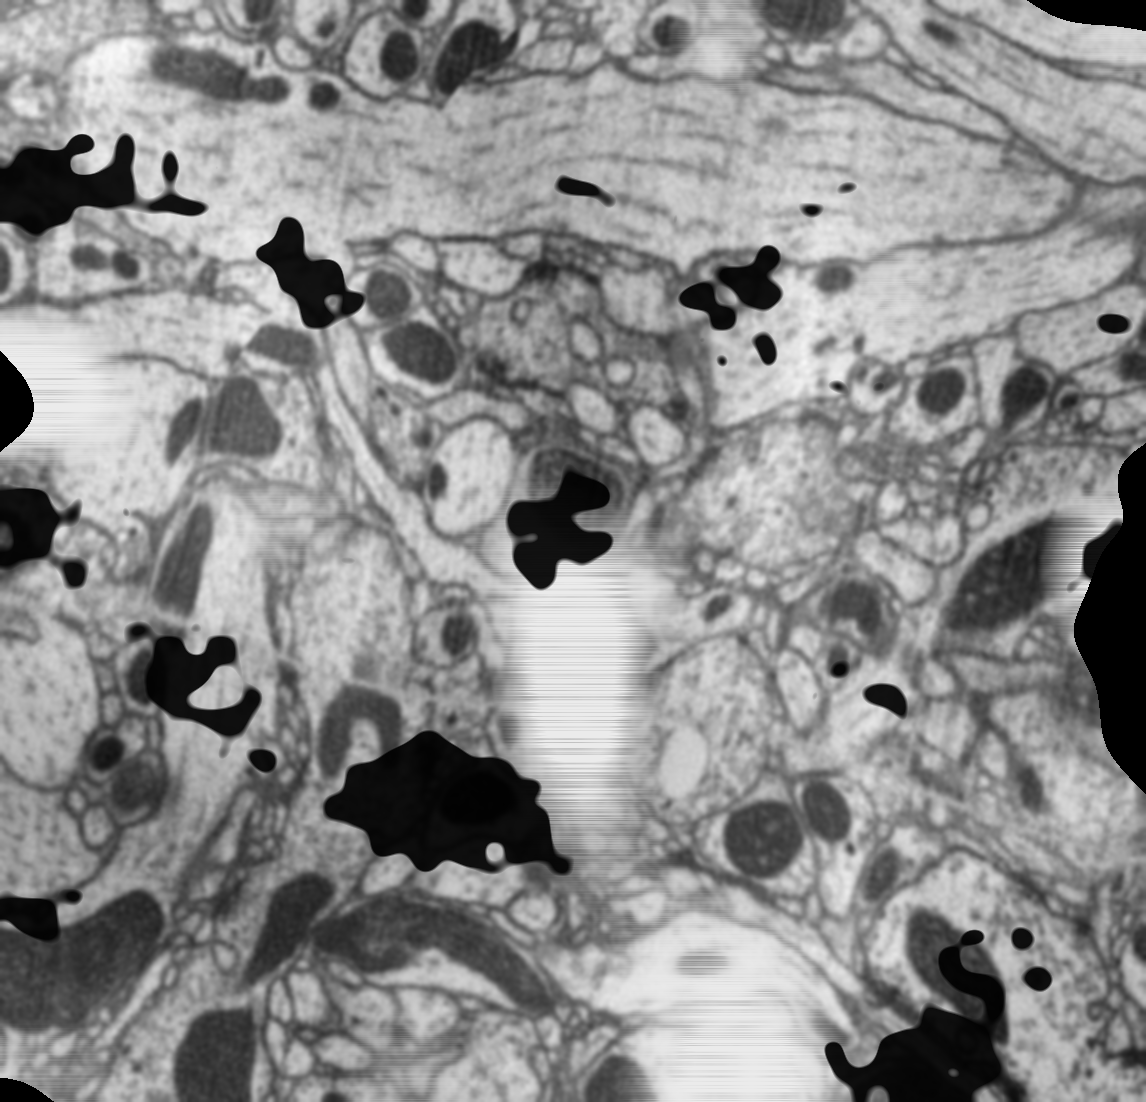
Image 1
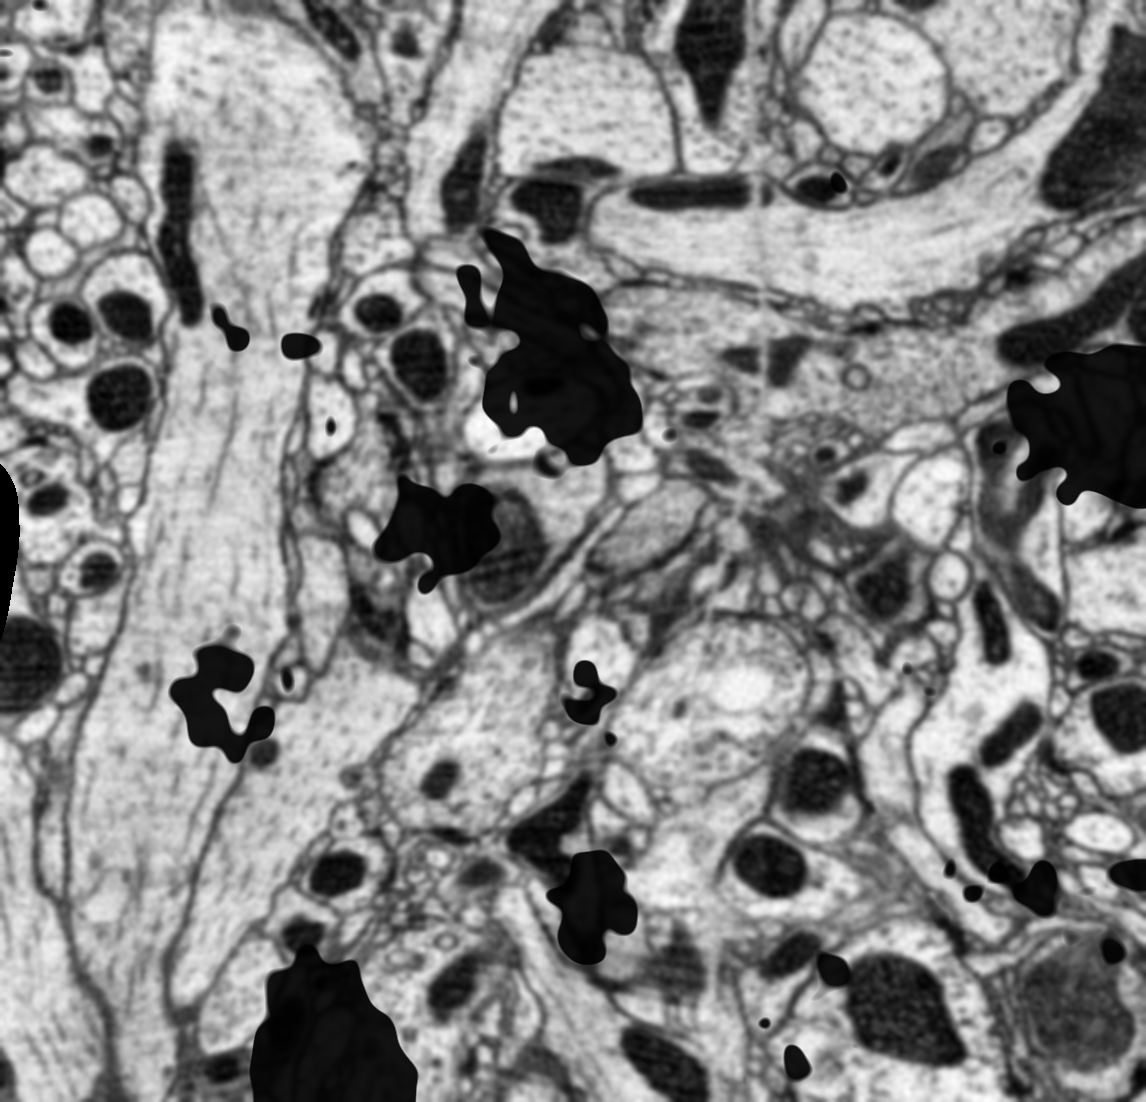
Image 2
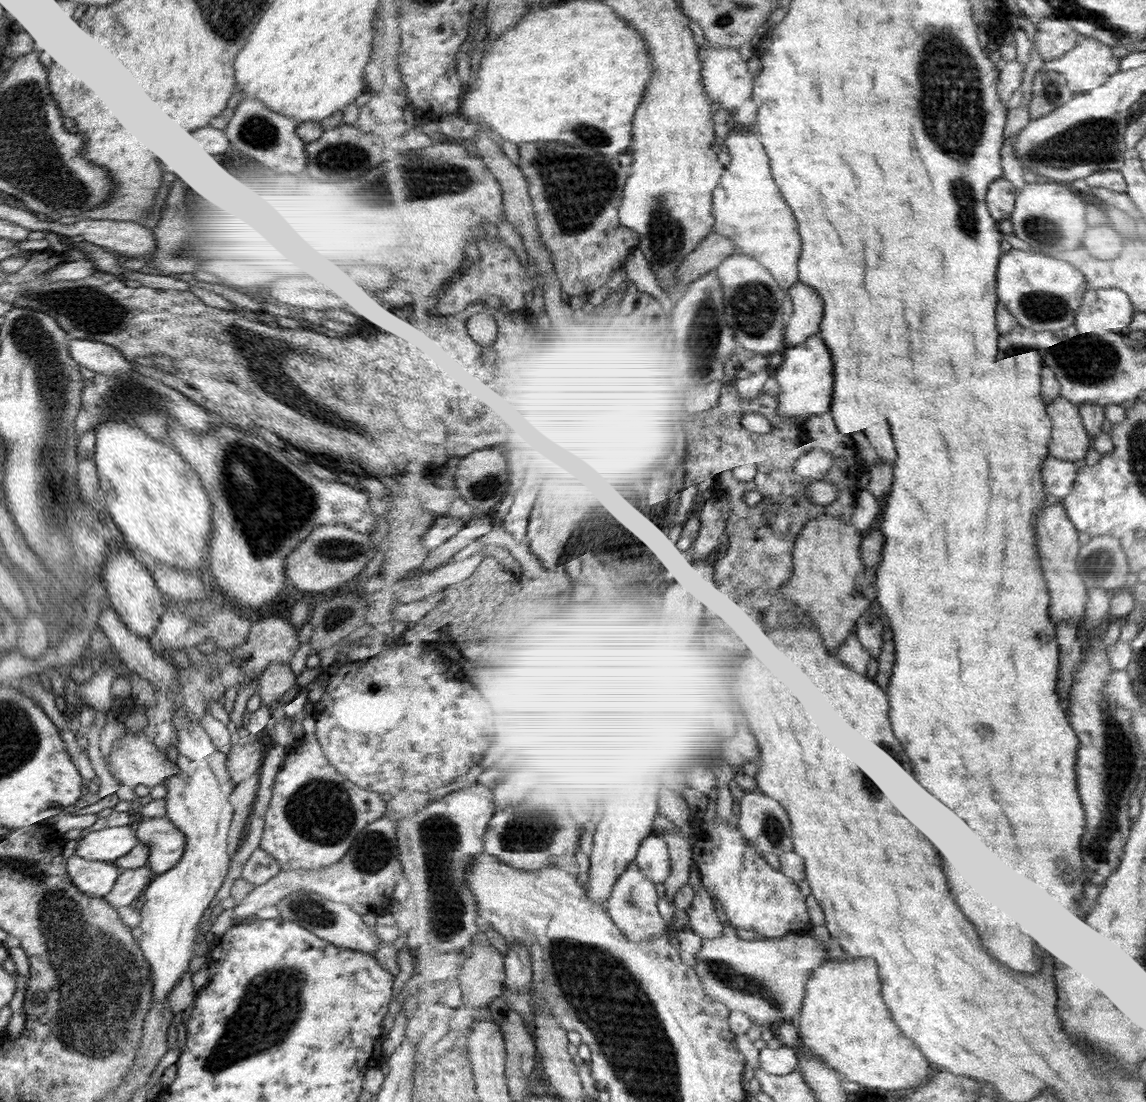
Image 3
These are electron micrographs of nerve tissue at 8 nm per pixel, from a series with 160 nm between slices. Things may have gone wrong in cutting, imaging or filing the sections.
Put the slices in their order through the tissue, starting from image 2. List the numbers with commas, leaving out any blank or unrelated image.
2, 1, 3

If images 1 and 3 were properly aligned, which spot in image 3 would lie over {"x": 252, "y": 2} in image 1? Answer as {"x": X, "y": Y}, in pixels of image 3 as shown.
{"x": 1034, "y": 152}

